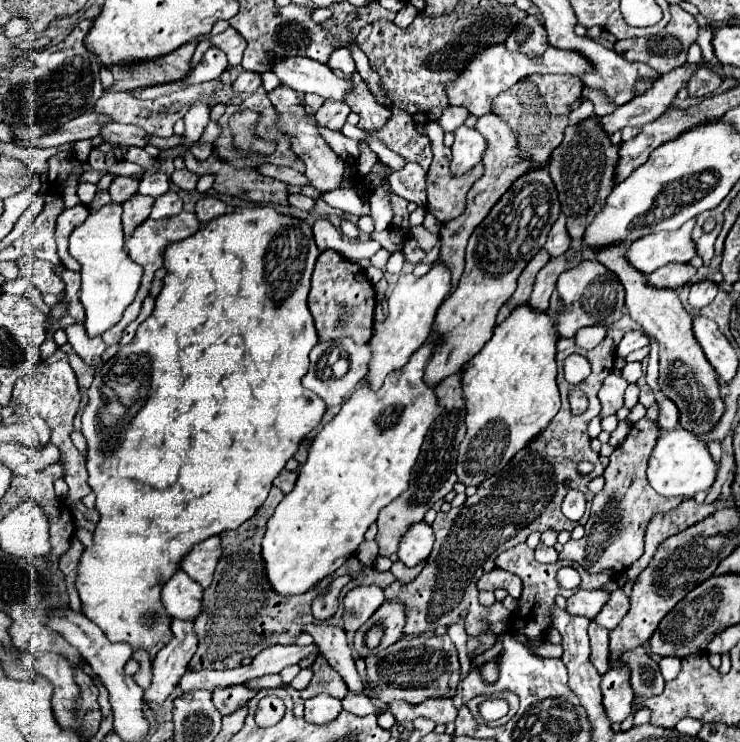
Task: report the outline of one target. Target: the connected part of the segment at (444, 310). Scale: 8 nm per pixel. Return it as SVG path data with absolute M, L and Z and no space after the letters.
M531 168L521 174L501 200L485 216L469 238L465 254L465 272L459 286L441 304L433 332L441 336L441 344L425 370L427 384L439 384L445 376L455 374L467 364L491 338L499 308L511 298L517 288L517 278L529 260L545 246L553 222L559 218L561 206L557 190L547 168Z

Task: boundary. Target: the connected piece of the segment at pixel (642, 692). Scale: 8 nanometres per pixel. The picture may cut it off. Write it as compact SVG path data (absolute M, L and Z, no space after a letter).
M643 646L625 652L621 662L631 666L631 684L635 696L657 696L663 692L665 678L661 676L659 662L653 660Z

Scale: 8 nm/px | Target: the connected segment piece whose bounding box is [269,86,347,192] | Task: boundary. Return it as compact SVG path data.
M279 86L275 90L269 92L269 100L273 102L273 106L277 108L277 112L281 114L281 120L279 120L279 128L291 136L291 148L293 152L297 152L297 156L301 156L301 160L305 162L307 166L307 180L313 188L317 188L319 192L327 192L327 190L335 190L341 186L341 180L343 180L343 174L345 174L345 158L341 158L339 154L335 154L329 144L319 136L317 128L313 124L307 122L307 112L303 108L303 104L299 102L295 90L287 88L287 86Z

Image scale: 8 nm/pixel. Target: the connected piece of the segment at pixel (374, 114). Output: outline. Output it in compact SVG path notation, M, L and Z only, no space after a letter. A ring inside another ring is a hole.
M353 72L349 76L349 80L353 80L353 92L349 92L349 96L345 96L345 102L349 104L349 108L353 112L357 112L361 116L357 126L365 128L365 130L381 128L391 118L391 110L377 102L375 94L369 90L367 82L359 76L359 72Z

